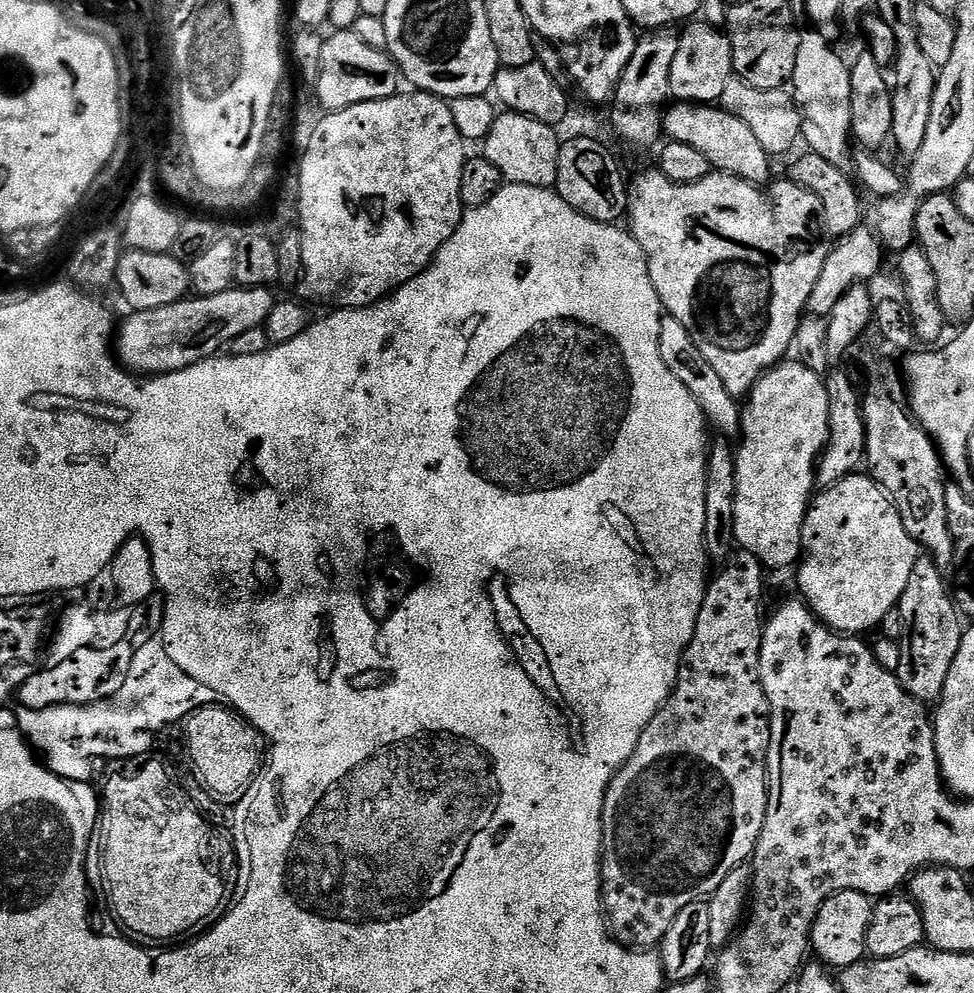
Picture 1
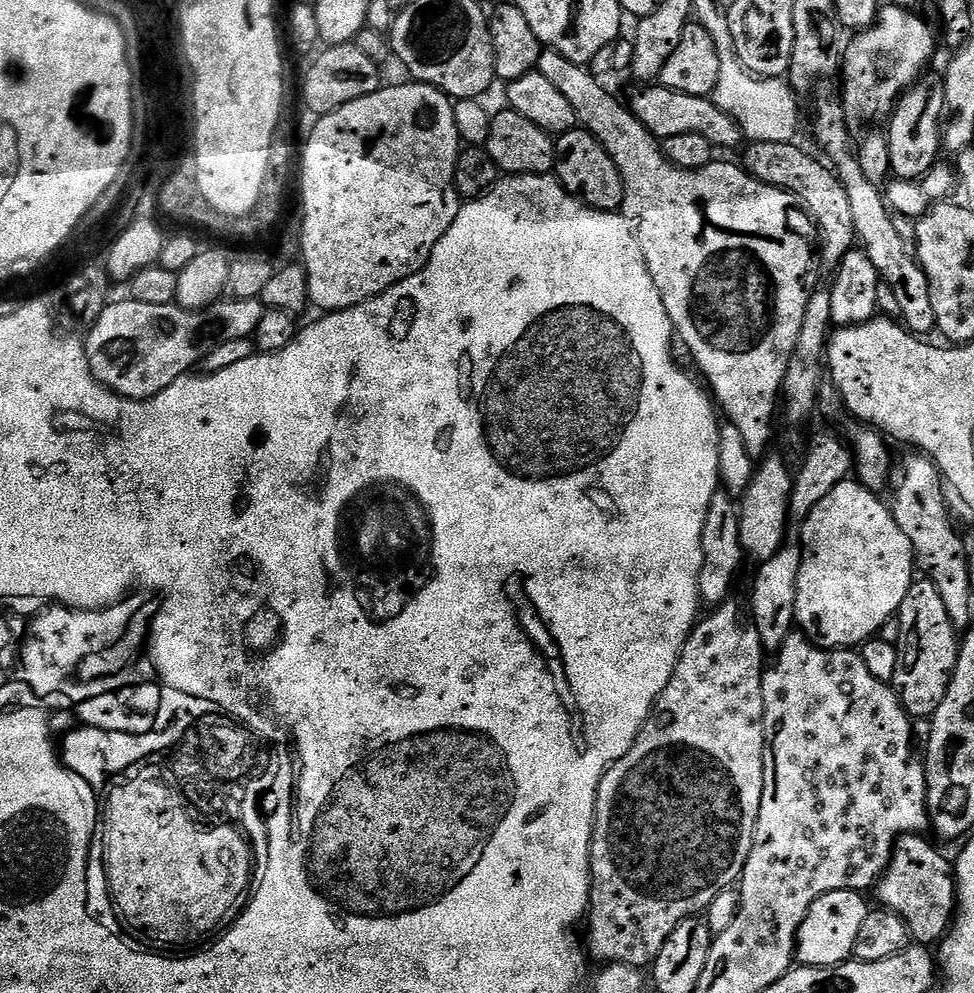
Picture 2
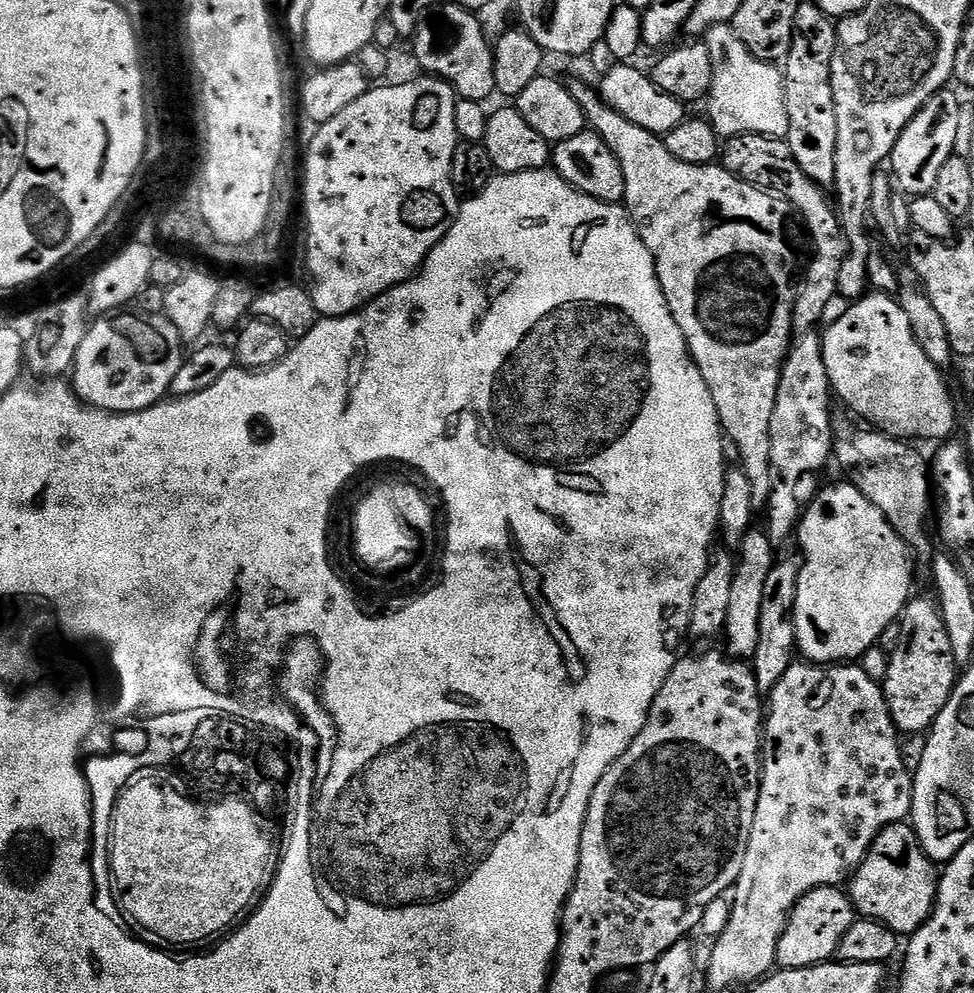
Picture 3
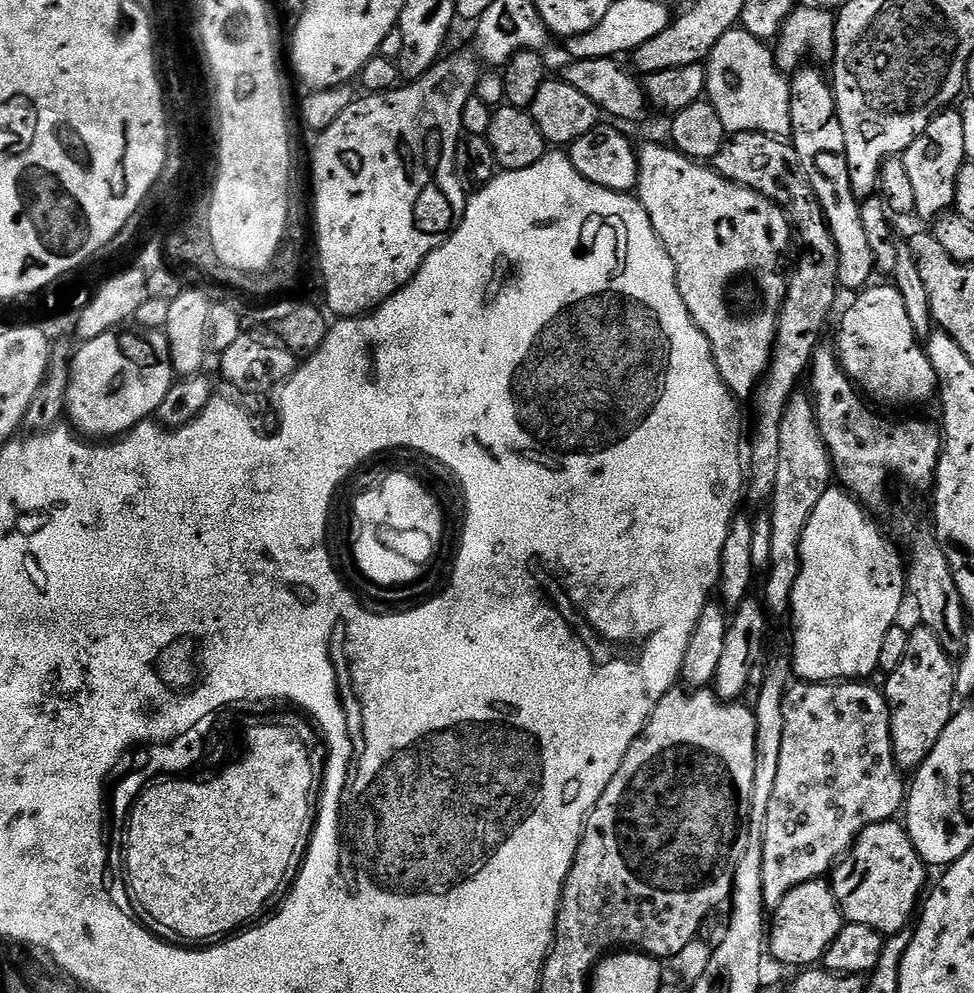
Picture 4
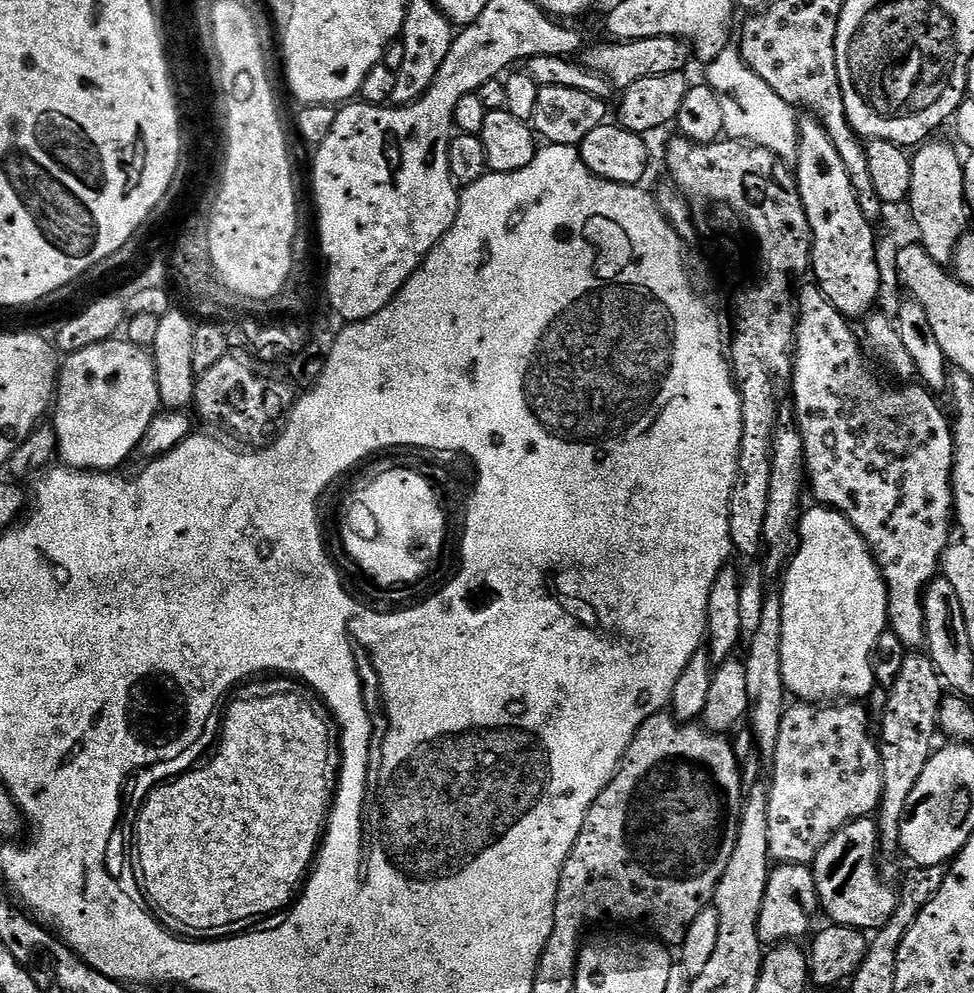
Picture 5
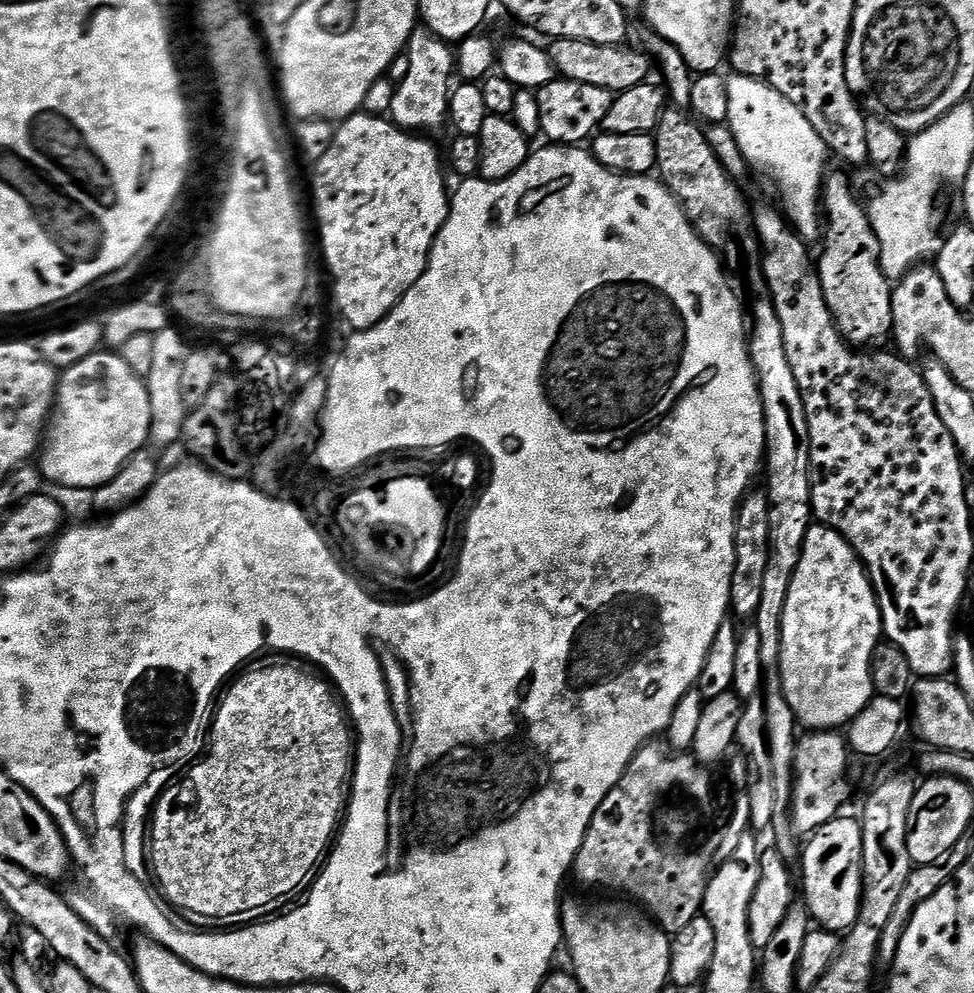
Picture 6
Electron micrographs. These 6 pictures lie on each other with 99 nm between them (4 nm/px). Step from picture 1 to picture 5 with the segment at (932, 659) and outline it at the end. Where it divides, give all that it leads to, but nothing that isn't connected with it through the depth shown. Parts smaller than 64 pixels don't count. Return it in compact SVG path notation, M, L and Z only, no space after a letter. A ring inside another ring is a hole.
M928 654L905 655L902 670L892 687L887 689L888 704L879 717L878 743L882 762L882 786L884 797L880 799L878 809L878 831L880 848L883 851L897 851L900 842L900 823L906 806L910 802L910 793L918 786L926 762L930 762L937 743L940 722L940 701L946 692L932 659ZM941 688L941 689L940 689ZM933 743L933 744L932 744Z

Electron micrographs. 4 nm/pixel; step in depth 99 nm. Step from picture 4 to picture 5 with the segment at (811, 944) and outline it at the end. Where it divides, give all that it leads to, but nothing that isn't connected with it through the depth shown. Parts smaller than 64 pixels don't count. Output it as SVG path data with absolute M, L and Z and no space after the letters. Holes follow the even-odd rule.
M776 864L768 873L766 894L758 914L758 938L761 945L775 946L799 941L799 936L807 937L813 931L812 919L820 911L820 899L811 867L807 864Z

